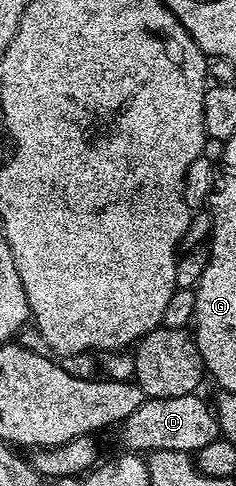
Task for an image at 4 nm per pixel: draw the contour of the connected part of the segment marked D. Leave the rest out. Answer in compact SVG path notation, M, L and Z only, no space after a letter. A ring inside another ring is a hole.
M197 393L184 396L174 396L171 399L146 398L120 424L122 442L130 452L176 452L177 454L193 455L208 444L217 442L220 438L218 417L214 414L214 407L209 401L198 398Z

